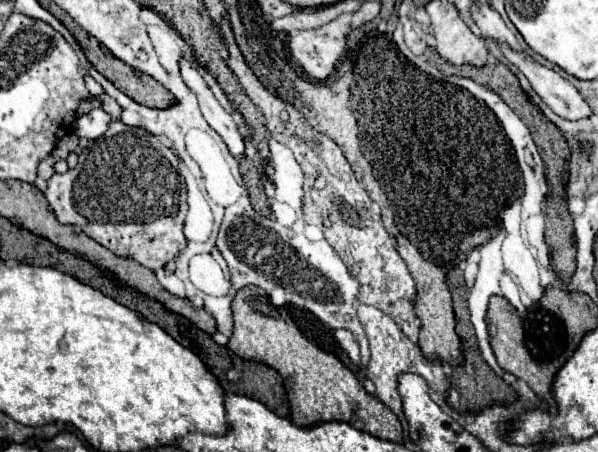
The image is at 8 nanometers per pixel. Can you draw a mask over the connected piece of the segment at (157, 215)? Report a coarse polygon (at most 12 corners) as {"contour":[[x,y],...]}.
{"contour":[[110,121],[44,197],[156,271],[186,247],[186,183],[152,133]]}

